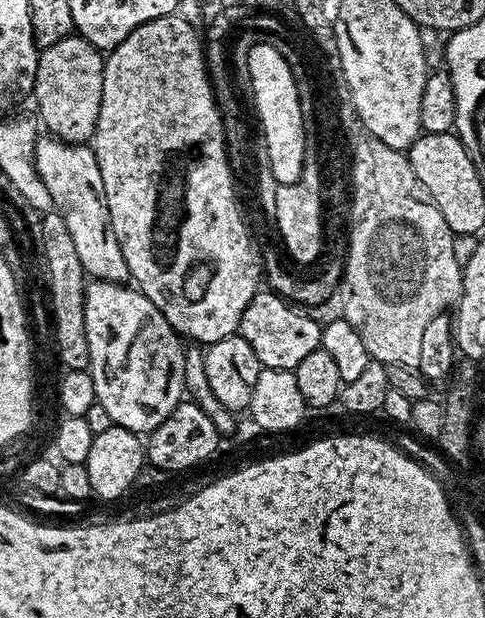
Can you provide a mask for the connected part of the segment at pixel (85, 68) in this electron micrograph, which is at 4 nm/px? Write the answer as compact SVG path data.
M78 34L66 36L61 42L42 49L39 54L37 78L33 101L39 107L38 119L48 128L48 133L62 138L68 142L87 142L95 135L97 118L101 110L101 94L103 93L103 66L105 56L100 49L92 46Z

